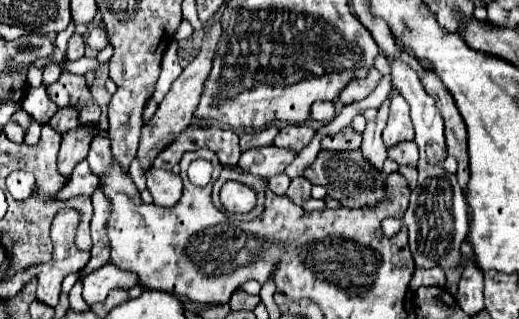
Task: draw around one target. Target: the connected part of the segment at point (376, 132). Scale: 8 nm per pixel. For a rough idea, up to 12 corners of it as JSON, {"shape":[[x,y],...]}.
{"shape":[[389,98],[363,132],[361,152],[375,168],[387,158],[381,140]]}

